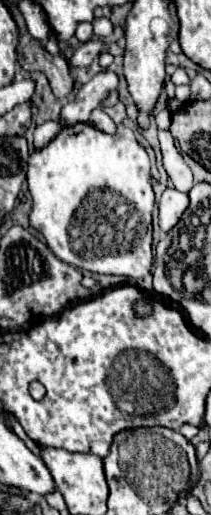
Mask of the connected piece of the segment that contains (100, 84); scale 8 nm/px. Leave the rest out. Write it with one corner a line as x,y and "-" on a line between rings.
104,70
98,72
90,82
86,82
76,98
72,102
68,102
60,116
66,120
68,126
74,126
78,122
88,122
90,114
100,108
104,104
104,100
108,98
110,92
114,92
118,88
118,76
112,70

